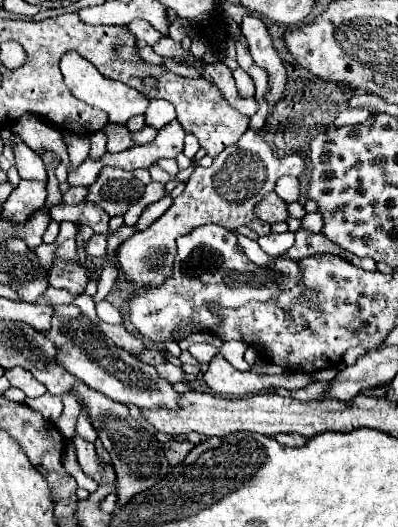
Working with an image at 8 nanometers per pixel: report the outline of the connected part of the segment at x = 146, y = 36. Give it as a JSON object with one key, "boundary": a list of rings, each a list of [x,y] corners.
{"boundary":[[[133,20],[133,22],[129,24],[129,30],[137,36],[139,42],[149,44],[149,46],[153,46],[153,44],[157,44],[161,38],[165,38],[165,36],[159,36],[159,32],[155,32],[155,28],[151,28],[145,20]]]}

